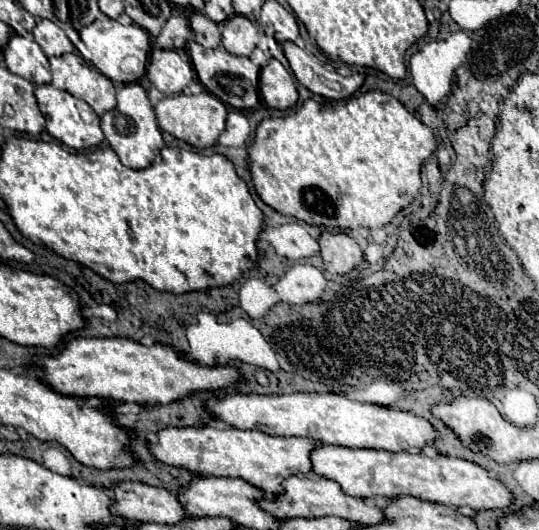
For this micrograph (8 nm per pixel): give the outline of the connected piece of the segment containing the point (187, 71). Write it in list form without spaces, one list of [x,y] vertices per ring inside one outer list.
[[[156,47],[150,55],[148,79],[164,95],[182,93],[194,77],[194,69],[172,49]]]

